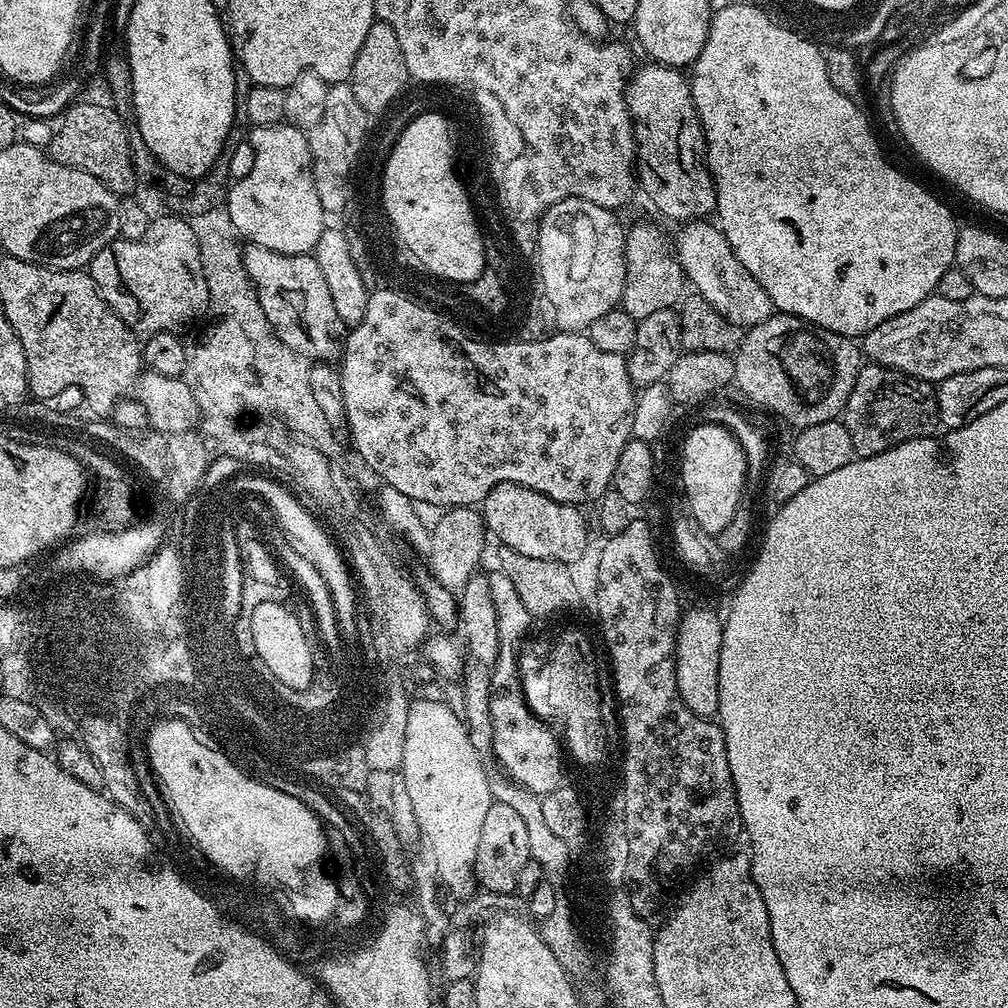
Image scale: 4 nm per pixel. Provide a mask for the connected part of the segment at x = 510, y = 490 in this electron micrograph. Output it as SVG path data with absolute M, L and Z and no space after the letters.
M521 484L494 486L482 502L487 531L496 535L503 547L518 550L526 558L546 558L569 566L582 559L588 548L588 524L580 512L575 504L563 504Z

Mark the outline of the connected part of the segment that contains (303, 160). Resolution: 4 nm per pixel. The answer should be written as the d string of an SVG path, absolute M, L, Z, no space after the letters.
M287 122L252 128L252 165L226 192L226 209L245 241L291 256L313 251L326 227L326 213L314 186L312 155L307 135Z

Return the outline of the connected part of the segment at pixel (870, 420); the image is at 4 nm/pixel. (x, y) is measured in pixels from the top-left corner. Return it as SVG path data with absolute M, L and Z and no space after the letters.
M871 362L865 363L857 374L842 413L842 422L850 430L852 450L857 457L882 454L903 440L932 436L939 419L936 388L929 381Z

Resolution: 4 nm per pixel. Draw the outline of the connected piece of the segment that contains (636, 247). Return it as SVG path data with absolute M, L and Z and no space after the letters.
M648 220L627 225L624 233L624 261L626 282L620 304L626 314L640 321L651 313L657 313L658 310L677 307L678 301L685 295L686 277L680 265L677 249L672 249L667 234L658 225L651 224Z

